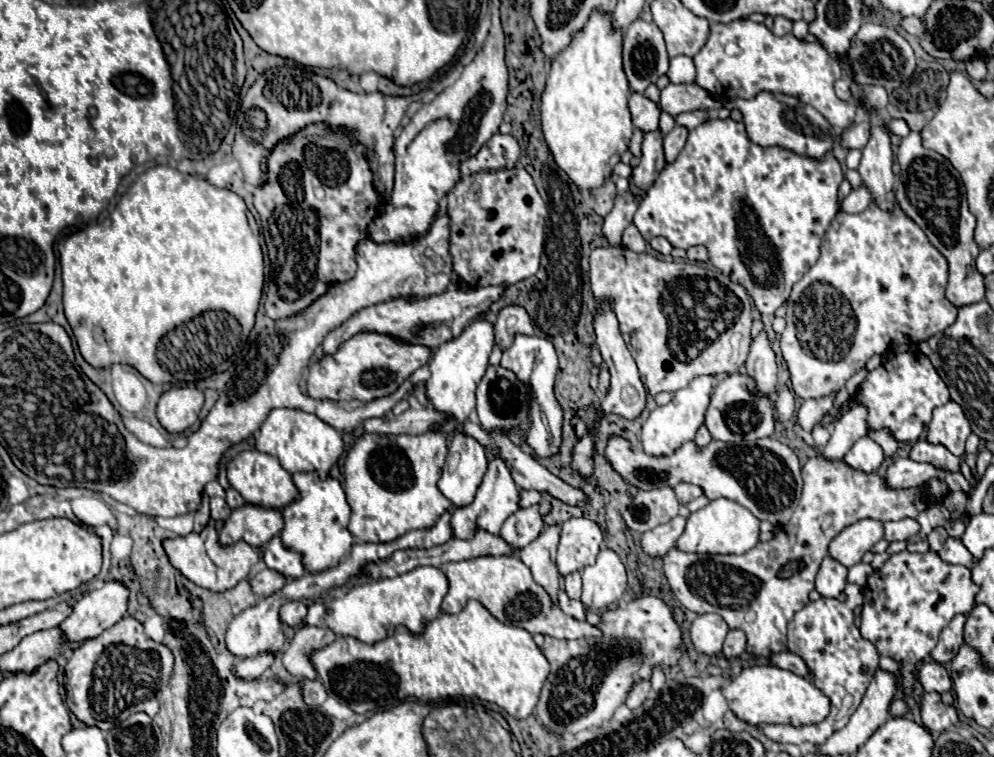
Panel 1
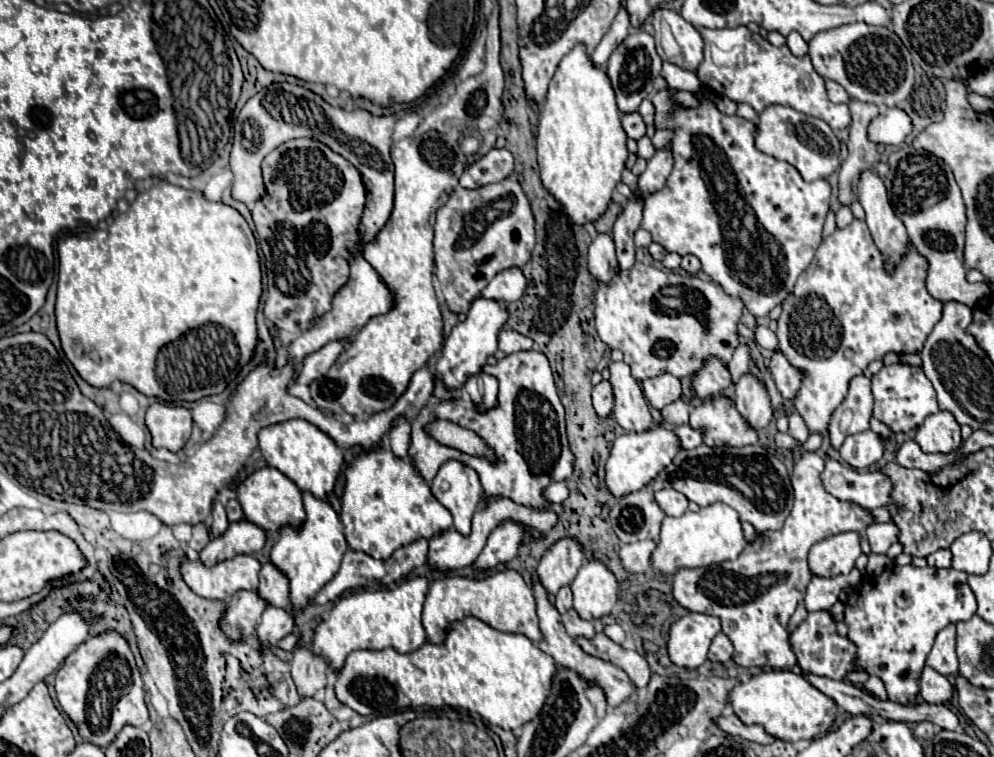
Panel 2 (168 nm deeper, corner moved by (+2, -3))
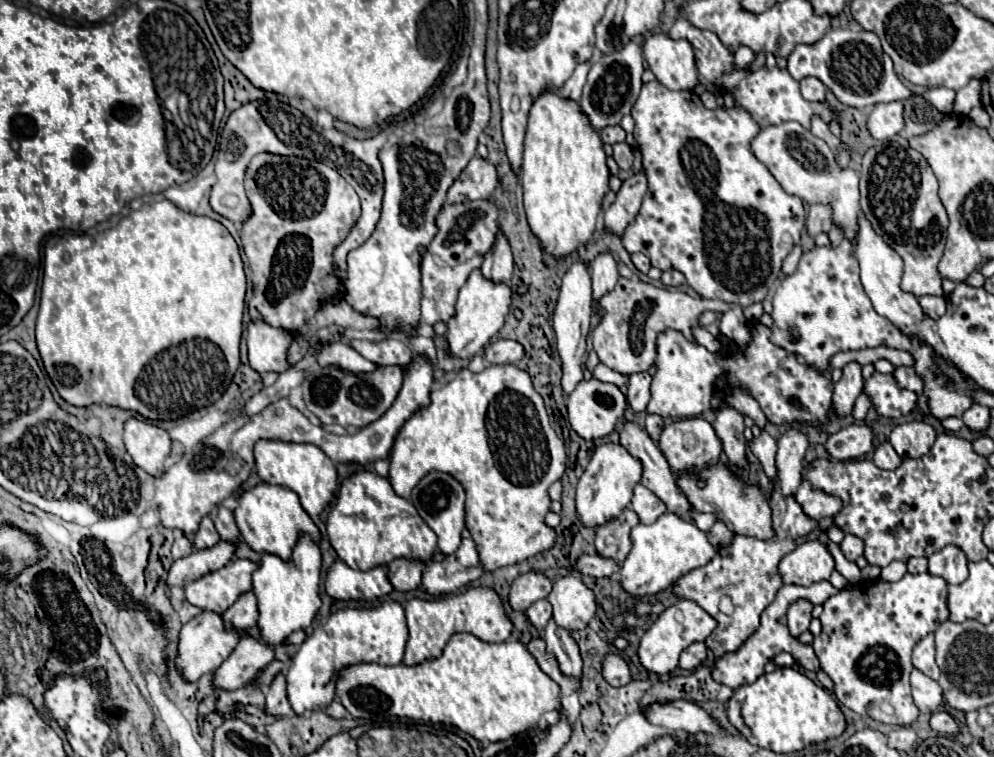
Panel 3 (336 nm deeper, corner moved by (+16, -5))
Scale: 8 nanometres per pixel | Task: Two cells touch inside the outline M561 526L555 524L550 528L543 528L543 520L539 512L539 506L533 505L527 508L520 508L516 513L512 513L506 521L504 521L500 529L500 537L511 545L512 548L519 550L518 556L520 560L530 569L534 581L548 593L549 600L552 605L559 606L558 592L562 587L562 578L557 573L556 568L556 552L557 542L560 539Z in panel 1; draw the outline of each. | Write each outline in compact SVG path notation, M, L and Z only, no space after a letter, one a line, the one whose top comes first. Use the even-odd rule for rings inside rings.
M539 506L520 508L504 521L500 529L500 537L518 550L532 543L543 530L543 520Z
M555 524L543 528L532 543L519 550L520 560L530 569L534 581L548 593L552 605L559 606L558 592L562 587L562 578L557 573L556 552L560 539L561 526Z

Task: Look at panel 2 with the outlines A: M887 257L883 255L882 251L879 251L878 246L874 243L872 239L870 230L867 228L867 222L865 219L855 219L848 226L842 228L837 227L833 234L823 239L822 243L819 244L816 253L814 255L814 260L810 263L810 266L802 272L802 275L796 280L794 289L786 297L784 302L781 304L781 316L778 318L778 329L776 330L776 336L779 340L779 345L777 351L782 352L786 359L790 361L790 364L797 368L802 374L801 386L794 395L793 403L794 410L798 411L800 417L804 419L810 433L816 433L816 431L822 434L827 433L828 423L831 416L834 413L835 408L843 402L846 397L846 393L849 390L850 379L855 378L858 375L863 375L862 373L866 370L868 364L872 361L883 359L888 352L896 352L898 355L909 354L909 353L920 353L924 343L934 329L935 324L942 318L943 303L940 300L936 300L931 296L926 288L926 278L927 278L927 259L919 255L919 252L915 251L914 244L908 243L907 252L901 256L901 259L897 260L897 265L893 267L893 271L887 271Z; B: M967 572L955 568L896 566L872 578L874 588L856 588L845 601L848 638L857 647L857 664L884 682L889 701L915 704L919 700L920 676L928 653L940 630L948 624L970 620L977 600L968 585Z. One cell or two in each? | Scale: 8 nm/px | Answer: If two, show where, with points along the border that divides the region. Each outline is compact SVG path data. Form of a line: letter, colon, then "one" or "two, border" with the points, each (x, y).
A: one
B: one

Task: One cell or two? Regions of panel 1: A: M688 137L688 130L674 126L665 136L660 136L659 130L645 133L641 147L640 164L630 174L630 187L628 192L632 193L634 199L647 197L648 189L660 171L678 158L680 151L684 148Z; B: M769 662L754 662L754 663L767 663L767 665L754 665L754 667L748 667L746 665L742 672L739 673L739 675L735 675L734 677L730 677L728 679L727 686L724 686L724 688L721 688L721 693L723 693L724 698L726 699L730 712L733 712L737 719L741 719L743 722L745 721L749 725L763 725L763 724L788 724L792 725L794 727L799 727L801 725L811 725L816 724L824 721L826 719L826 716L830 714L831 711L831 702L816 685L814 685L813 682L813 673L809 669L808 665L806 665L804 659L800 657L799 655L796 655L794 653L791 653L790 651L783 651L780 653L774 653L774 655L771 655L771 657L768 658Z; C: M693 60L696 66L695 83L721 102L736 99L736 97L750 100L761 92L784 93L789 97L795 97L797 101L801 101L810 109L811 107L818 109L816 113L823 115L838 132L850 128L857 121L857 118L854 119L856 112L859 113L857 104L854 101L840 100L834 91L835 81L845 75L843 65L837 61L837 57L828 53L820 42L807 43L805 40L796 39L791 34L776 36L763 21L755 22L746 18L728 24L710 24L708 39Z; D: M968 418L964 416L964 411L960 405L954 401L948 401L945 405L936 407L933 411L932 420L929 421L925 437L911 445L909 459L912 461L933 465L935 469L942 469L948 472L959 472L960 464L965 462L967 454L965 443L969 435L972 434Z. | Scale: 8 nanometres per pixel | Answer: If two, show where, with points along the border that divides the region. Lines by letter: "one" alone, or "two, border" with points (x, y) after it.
A: two, border (663, 136), (662, 150), (663, 159), (666, 164)
B: two, border (768, 662), (791, 670), (812, 681)
C: one
D: two, border (925, 436), (929, 442), (941, 444), (949, 452), (954, 454), (965, 453)

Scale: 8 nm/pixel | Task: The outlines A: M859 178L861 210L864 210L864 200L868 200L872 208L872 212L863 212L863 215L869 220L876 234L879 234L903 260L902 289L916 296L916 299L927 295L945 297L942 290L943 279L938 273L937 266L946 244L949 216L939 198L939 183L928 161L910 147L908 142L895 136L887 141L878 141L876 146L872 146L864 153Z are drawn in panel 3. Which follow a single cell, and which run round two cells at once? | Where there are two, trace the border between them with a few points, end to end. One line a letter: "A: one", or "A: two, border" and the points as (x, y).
A: one

